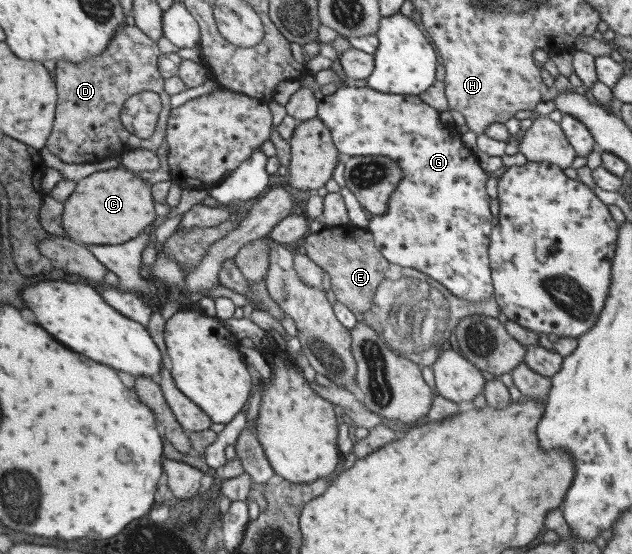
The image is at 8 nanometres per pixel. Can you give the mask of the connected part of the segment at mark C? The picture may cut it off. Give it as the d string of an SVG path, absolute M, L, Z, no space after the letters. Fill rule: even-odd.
M126 169L94 172L82 178L68 200L62 204L61 223L64 232L72 238L78 238L82 245L117 245L138 236L148 228L157 215L154 214L154 202L150 194L150 184L134 176ZM156 216L156 218L154 218Z

